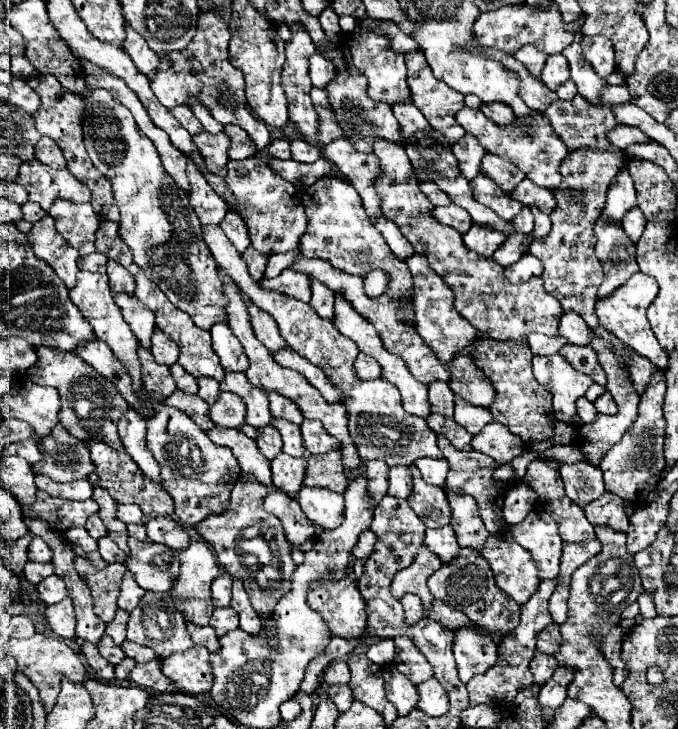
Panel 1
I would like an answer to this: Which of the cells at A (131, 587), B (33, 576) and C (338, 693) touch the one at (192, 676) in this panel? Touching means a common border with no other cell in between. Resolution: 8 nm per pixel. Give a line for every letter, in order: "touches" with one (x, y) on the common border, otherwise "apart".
A: apart
B: apart
C: apart

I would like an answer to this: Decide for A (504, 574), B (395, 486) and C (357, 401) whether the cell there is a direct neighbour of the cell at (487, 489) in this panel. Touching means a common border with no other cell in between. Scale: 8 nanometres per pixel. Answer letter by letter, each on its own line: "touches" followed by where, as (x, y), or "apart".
A: touches (498, 530)
B: apart
C: touches (439, 447)

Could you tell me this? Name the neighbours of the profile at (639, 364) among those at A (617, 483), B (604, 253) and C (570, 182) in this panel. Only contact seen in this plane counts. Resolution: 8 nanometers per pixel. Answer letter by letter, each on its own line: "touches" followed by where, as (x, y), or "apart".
A: touches (649, 383)
B: apart
C: touches (629, 365)

